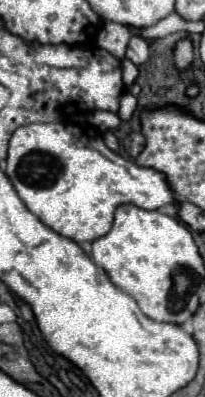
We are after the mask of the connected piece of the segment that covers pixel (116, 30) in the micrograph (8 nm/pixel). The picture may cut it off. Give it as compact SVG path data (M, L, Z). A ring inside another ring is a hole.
M105 22L97 34L97 46L111 52L115 58L123 60L129 38L131 38L131 32L127 26L117 22Z

